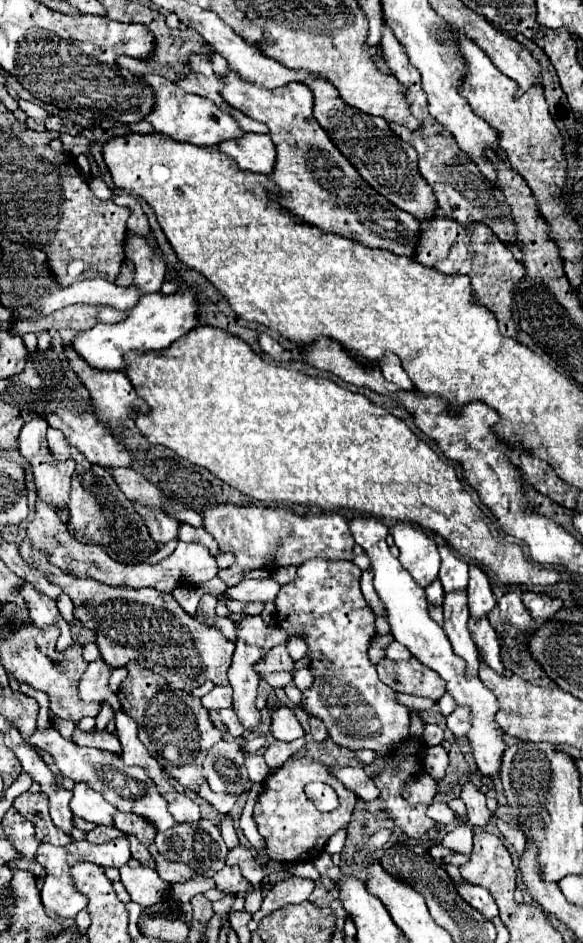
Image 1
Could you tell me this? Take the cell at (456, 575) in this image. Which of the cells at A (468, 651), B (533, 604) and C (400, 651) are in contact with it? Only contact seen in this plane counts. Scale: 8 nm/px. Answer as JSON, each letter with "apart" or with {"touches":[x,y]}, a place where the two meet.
{"A":{"touches":[455,590]},"B":"apart","C":"apart"}

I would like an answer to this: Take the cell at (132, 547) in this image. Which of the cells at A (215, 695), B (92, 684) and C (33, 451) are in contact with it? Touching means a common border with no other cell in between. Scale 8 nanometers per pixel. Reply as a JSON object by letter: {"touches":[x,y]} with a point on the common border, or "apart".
{"A":"apart","B":"apart","C":{"touches":[61,460]}}

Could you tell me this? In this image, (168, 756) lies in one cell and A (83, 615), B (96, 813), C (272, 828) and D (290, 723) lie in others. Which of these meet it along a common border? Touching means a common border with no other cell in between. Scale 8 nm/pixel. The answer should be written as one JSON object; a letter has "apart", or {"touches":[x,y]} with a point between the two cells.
{"A":{"touches":[159,674]},"B":"apart","C":"apart","D":"apart"}

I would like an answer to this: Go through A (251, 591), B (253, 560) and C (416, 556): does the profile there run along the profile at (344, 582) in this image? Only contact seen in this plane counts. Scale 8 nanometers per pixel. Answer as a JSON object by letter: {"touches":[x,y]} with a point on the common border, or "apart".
{"A":{"touches":[277,593]},"B":{"touches":[323,558]},"C":"apart"}

